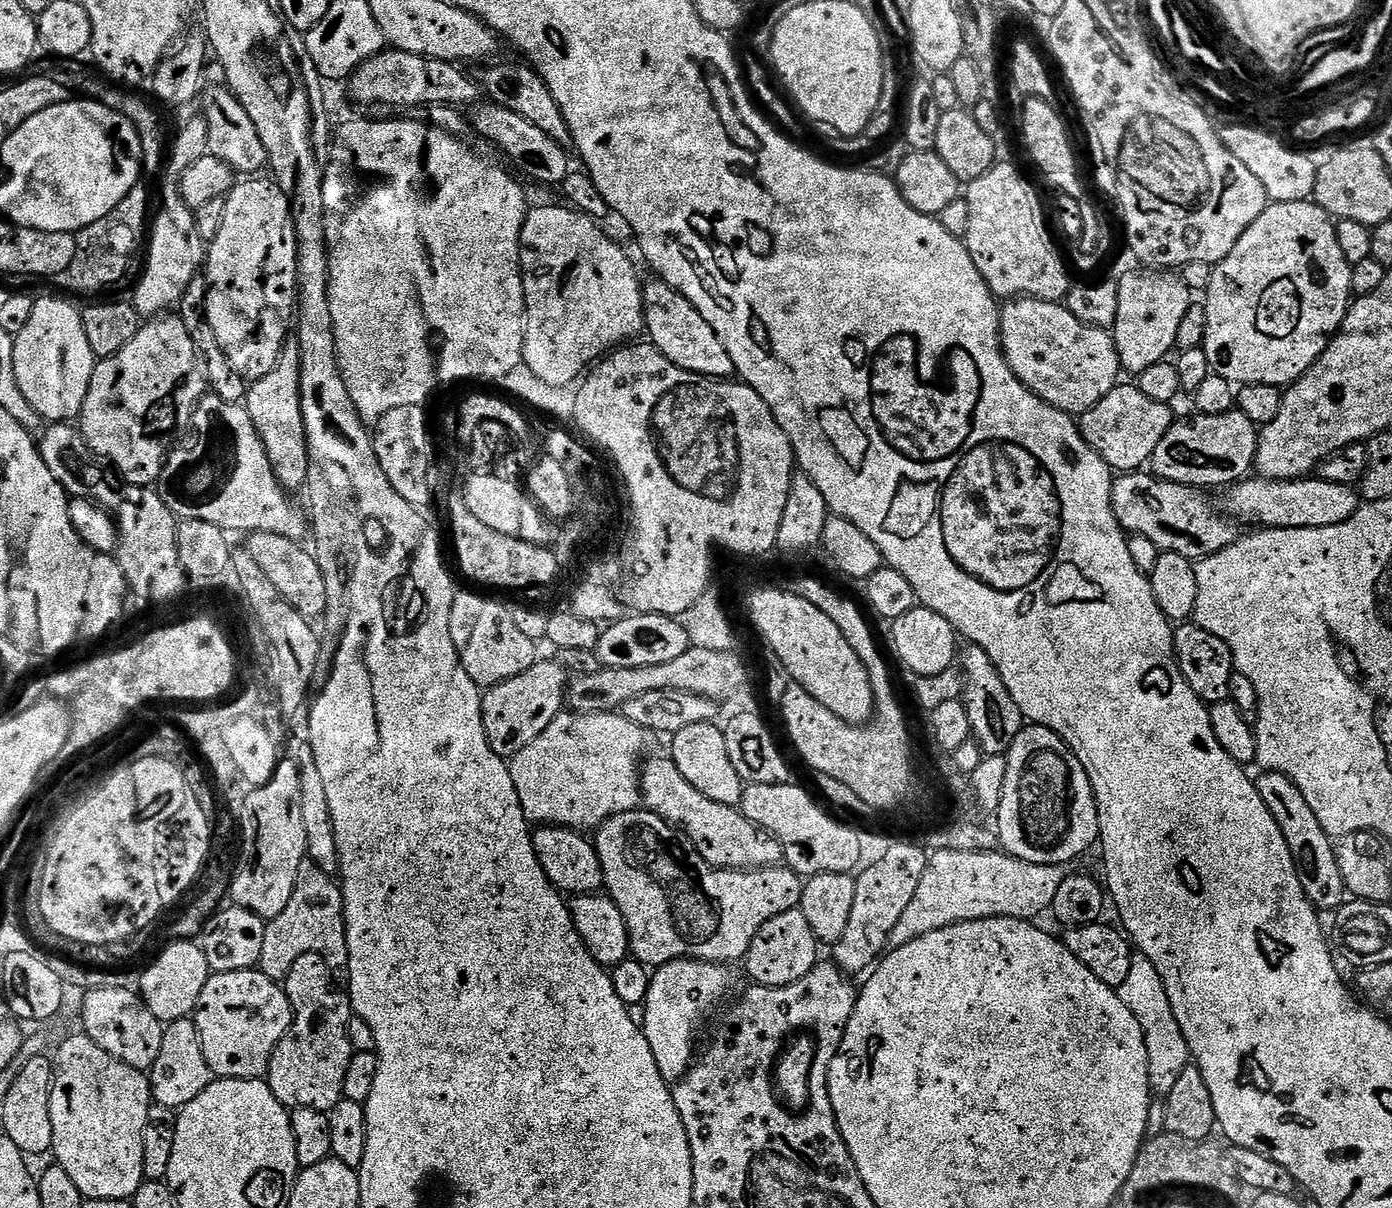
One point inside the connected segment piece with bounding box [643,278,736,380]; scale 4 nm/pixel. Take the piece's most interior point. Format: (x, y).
(675, 329)

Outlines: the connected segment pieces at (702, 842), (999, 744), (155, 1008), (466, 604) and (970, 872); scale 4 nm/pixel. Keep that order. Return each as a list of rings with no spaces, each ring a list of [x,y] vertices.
[[[667,755],[650,760],[640,778],[643,807],[658,814],[667,824],[696,843],[696,848],[709,866],[755,870],[777,867],[784,860],[781,844],[769,832],[747,820],[739,807],[731,808],[722,802],[714,802],[714,798],[706,798],[706,794],[698,794],[698,790],[694,790],[694,786],[682,778],[682,770],[678,770],[678,766]]]
[[[975,646],[965,649],[962,652],[962,669],[967,684],[962,699],[970,718],[972,736],[988,756],[1003,756],[1025,727],[1024,715],[1020,712],[1018,702],[1014,702],[1010,690],[1006,690],[1006,682],[1002,682],[1002,674],[998,666],[994,666],[990,654]]]
[[[176,940],[145,970],[138,991],[144,997],[146,1006],[150,1006],[154,1018],[169,1025],[176,1020],[187,1020],[195,1013],[198,998],[202,998],[202,990],[209,975],[206,954],[201,950],[199,943]]]
[[[457,591],[454,606],[450,610],[450,638],[454,638],[454,646],[458,650],[458,658],[466,674],[470,674],[472,681],[484,690],[530,670],[530,666],[538,659],[537,641],[526,638],[526,634],[518,630],[518,625],[514,623],[512,608],[509,605],[499,604],[496,600],[487,600],[486,597],[479,596],[476,592]]]
[[[948,849],[933,851],[910,906],[894,926],[891,947],[906,946],[906,942],[914,938],[922,938],[958,922],[995,916],[1032,920],[1039,912],[1047,913],[1051,909],[1059,884],[1065,877],[1065,869],[1059,864],[1031,864],[1003,850],[978,853]]]

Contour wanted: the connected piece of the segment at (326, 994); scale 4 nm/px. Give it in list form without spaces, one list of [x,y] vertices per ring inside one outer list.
[[[302,954],[302,958],[298,958],[298,962],[290,966],[290,974],[282,981],[284,993],[288,996],[292,1007],[292,1024],[282,1038],[282,1042],[278,1042],[270,1058],[266,1083],[270,1086],[274,1098],[278,1098],[278,1102],[282,1102],[289,1110],[309,1108],[331,1113],[332,1108],[338,1106],[338,1102],[344,1099],[346,1066],[350,1066],[350,1058],[353,1054],[348,1027],[354,1013],[347,991],[340,989],[339,992],[332,979],[334,979],[334,973],[324,961],[324,957],[318,954]]]

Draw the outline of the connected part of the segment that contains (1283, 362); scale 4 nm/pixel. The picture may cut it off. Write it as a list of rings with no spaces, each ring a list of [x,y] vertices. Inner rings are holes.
[[[1312,200],[1282,202],[1281,204],[1269,203],[1268,209],[1249,226],[1246,234],[1242,234],[1242,238],[1238,238],[1238,246],[1234,246],[1234,250],[1230,252],[1228,257],[1212,269],[1210,286],[1206,293],[1206,299],[1203,301],[1204,312],[1207,314],[1203,350],[1213,373],[1226,378],[1233,386],[1261,384],[1283,389],[1285,386],[1291,386],[1295,380],[1301,380],[1320,361],[1320,356],[1327,350],[1328,343],[1339,332],[1342,322],[1350,314],[1350,305],[1354,299],[1350,286],[1351,273],[1352,265],[1346,262],[1345,256],[1342,255],[1342,249],[1338,246],[1338,234],[1333,217],[1329,216],[1326,210],[1319,208]]]

